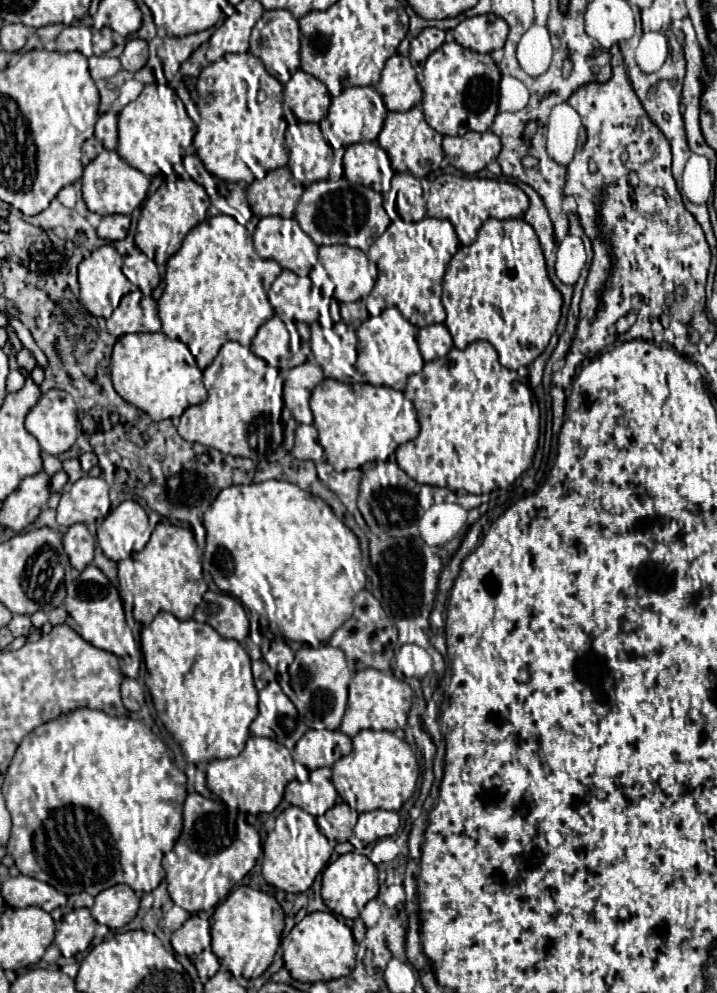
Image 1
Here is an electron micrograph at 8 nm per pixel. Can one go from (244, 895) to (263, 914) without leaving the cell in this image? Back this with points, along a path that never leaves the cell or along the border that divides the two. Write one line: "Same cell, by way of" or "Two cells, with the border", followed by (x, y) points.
Same cell, by way of (252, 907)

